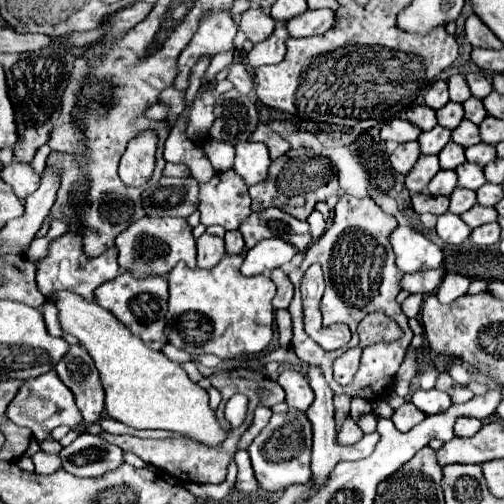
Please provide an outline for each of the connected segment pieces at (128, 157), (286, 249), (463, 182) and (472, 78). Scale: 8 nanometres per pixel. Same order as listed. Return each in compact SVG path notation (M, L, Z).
M141 131L127 145L127 151L121 157L119 177L129 187L141 187L149 181L155 169L155 149L157 149L157 133Z
M279 239L259 241L253 249L247 251L245 261L241 265L241 273L243 275L265 275L281 267L283 263L291 261L295 253L297 251L287 241L279 241Z
M463 163L455 169L457 177L459 177L459 187L465 187L465 189L473 189L477 191L483 183L485 183L485 175L483 175L483 169L475 163Z
M467 73L465 81L467 81L473 97L477 97L477 99L483 99L483 97L487 97L493 91L491 81L483 73Z

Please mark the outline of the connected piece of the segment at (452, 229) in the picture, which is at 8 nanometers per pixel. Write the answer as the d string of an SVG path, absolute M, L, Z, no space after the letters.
M443 213L437 221L437 227L435 227L437 235L445 241L445 243L451 243L451 245L459 245L463 243L469 233L471 233L471 227L467 227L459 215L453 215L453 213Z

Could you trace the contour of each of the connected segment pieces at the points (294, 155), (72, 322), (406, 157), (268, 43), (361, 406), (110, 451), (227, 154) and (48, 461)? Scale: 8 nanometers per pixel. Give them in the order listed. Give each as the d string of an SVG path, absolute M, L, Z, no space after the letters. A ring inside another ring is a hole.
M291 147L283 157L271 161L267 179L249 187L249 195L253 199L253 211L277 207L283 209L285 213L291 213L299 221L305 221L311 215L315 203L335 197L337 189L339 189L337 175L333 173L325 157L315 155L315 151L309 147Z
M71 291L53 293L47 301L57 307L61 329L77 337L93 357L105 389L109 417L133 429L171 429L203 445L219 445L225 439L227 433L209 409L207 391L193 383L179 363L169 361L161 351L149 349L95 301L87 301Z
M411 141L411 143L401 143L401 145L391 153L389 161L391 161L391 165L393 165L395 171L407 175L407 173L413 169L413 165L417 163L419 155L421 155L421 153L419 153L419 143L417 143L417 141Z
M277 23L273 35L265 39L263 43L257 43L249 53L247 53L247 65L249 67L261 67L261 65L273 65L283 61L285 57L285 39L287 39L287 29L285 23Z
M355 398L350 403L350 415L356 421L360 415L372 411L371 403L365 399Z
M81 433L71 447L61 449L59 455L63 469L77 477L99 477L123 465L123 449L91 433Z
M207 141L205 143L205 155L211 161L213 169L217 173L221 171L229 171L233 167L233 157L235 157L235 147L229 143L213 143Z
M37 451L31 459L33 459L33 465L35 465L35 473L41 473L41 475L55 473L61 467L59 455L47 455L43 451Z

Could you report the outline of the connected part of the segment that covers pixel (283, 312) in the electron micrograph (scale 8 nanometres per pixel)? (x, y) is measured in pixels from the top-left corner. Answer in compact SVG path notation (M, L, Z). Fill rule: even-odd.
M279 309L275 312L275 323L277 325L277 331L279 333L279 343L283 347L289 347L291 343L291 315L287 309Z

